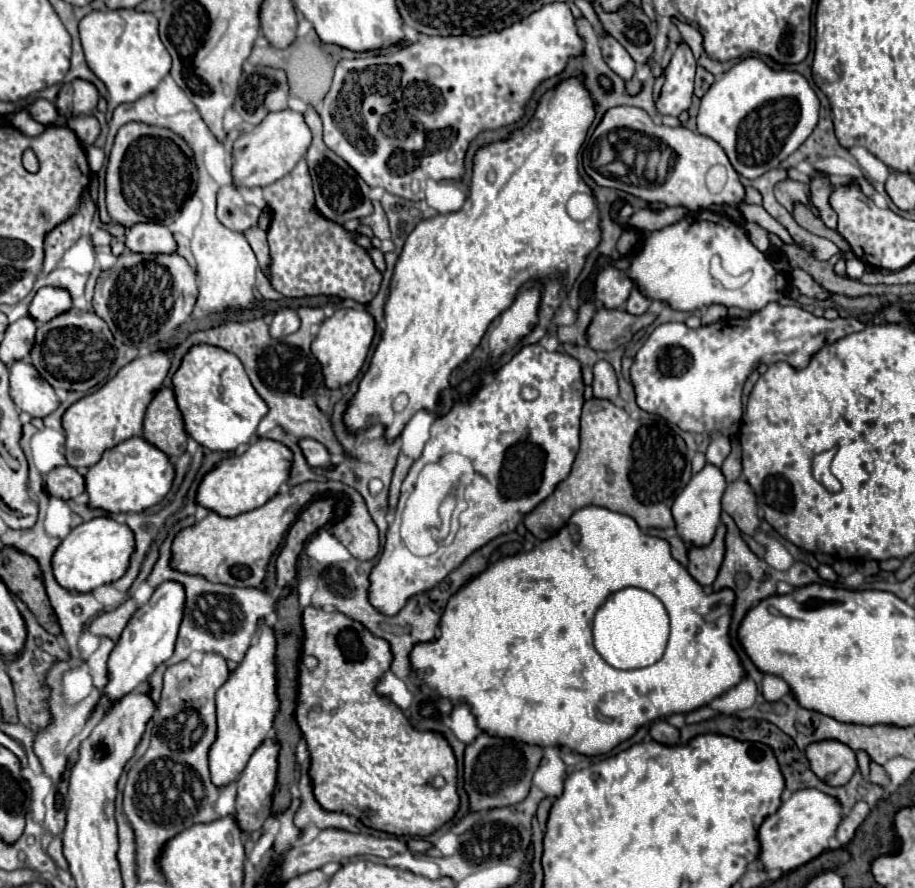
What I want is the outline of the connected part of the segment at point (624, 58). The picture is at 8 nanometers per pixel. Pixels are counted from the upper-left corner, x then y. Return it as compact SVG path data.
M605 36L603 46L601 46L601 52L603 52L603 58L605 58L607 66L615 74L619 74L625 82L629 82L633 78L633 74L635 74L635 62L627 54L627 50L619 42L615 42L615 38Z

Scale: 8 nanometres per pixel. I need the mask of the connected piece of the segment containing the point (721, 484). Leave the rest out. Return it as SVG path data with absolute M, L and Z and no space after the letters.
M705 464L703 470L691 478L691 482L685 486L685 490L679 494L679 498L673 502L673 508L671 508L673 518L675 518L681 538L687 544L705 546L711 542L711 538L715 536L717 524L719 524L719 518L721 518L721 496L725 492L725 488L727 488L727 482L725 482L719 466Z

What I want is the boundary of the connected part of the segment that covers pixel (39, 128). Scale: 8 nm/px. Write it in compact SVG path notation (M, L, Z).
M19 110L19 112L11 118L11 124L13 124L15 128L19 128L19 130L21 130L23 134L27 134L27 136L37 136L37 134L41 134L41 132L45 130L43 124L39 124L39 122L35 122L35 120L31 118L29 110Z

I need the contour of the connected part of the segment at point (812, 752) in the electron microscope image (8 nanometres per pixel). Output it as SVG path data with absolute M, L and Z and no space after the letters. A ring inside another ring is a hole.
M813 742L805 754L813 772L831 786L847 784L857 770L855 752L849 746L843 746L843 742Z

